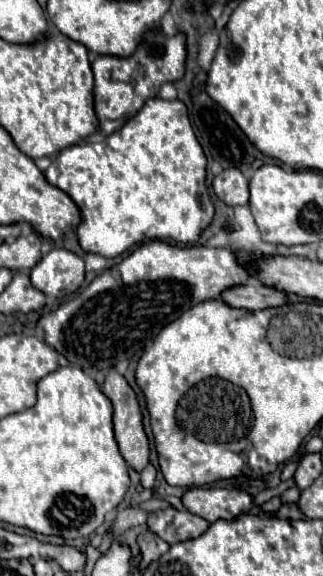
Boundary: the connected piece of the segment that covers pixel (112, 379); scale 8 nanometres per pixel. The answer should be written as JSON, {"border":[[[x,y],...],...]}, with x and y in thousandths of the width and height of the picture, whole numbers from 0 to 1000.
{"border":[[[365,644],[334,648],[316,679],[353,707],[353,755],[372,790],[415,818],[440,818],[458,807],[464,780],[440,741],[440,717],[421,682]]]}

